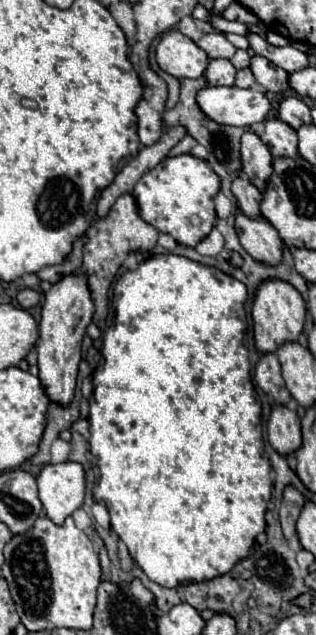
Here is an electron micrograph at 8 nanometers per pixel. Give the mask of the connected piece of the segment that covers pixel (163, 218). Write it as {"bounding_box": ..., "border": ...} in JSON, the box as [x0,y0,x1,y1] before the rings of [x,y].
{"bounding_box":[133,155,219,247],"border":[[[191,155],[165,157],[155,169],[145,173],[135,185],[133,197],[139,207],[139,215],[145,223],[153,225],[157,231],[171,235],[177,243],[195,247],[215,225],[215,205],[213,199],[219,191],[219,177],[209,169],[209,165]]]}

